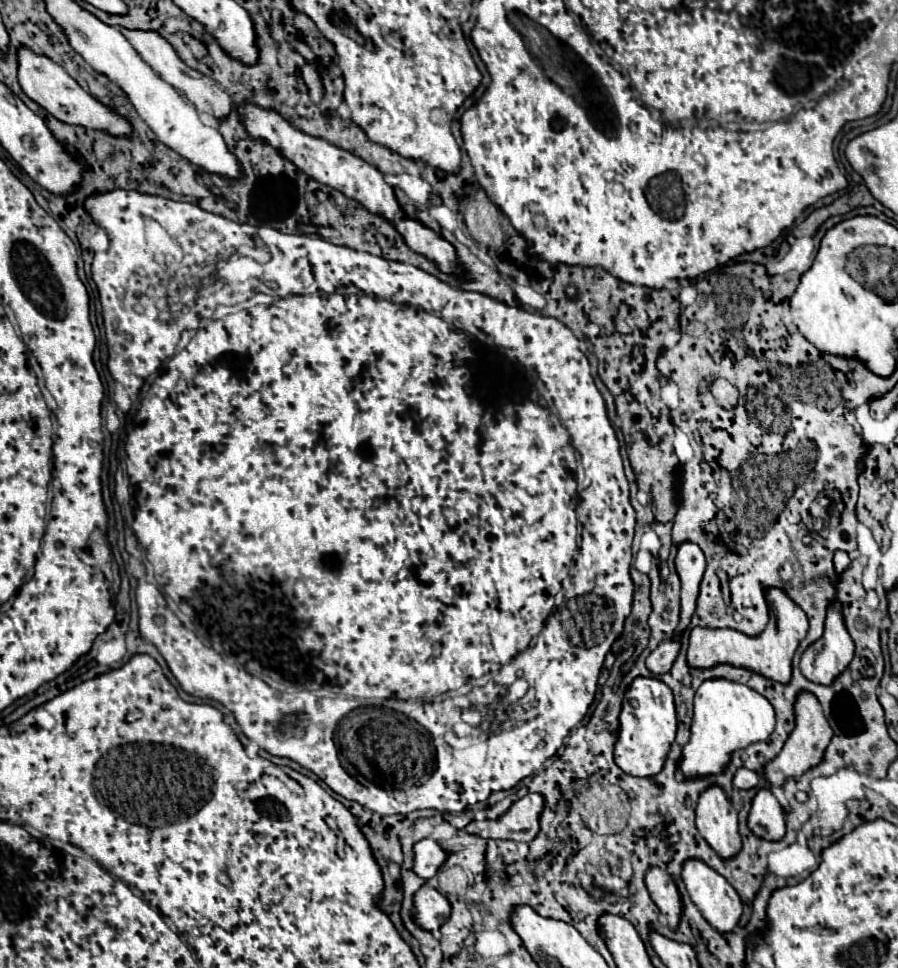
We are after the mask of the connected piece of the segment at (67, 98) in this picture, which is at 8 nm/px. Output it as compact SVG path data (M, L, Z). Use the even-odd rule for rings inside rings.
M19 47L17 49L17 79L23 89L23 93L33 99L37 105L47 109L55 119L69 123L69 125L81 125L87 129L103 129L111 135L129 135L131 125L111 107L101 105L97 99L93 99L89 93L85 93L77 81L57 63L53 63L45 55L37 55L29 47Z

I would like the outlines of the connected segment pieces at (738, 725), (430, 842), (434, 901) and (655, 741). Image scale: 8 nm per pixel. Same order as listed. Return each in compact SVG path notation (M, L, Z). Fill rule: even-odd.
M707 679L695 693L695 715L691 723L691 739L683 747L681 769L685 777L721 773L729 755L751 743L765 741L775 729L773 705L747 685L729 679Z
M427 837L413 845L413 871L421 879L431 879L443 863L445 851L435 843L435 839Z
M423 885L413 895L413 921L425 931L437 931L449 917L449 901L429 885Z
M637 677L621 703L621 715L619 715L619 729L617 729L617 741L615 741L615 763L619 769L623 769L627 775L637 777L651 777L657 775L665 763L665 757L671 749L671 743L675 741L677 731L677 719L675 719L675 705L673 705L673 693L665 683L651 677Z

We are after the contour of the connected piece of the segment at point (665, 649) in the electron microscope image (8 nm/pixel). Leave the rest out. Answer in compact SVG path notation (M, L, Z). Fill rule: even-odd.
M675 639L663 641L663 643L659 643L659 647L655 651L651 651L645 665L653 675L663 675L671 669L673 661L677 659L677 653L679 653L679 641L675 641Z

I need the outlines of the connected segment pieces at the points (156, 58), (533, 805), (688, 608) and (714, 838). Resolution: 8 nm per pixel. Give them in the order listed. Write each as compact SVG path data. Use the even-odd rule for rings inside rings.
M119 27L119 29L121 29L121 33L125 35L125 39L135 47L135 51L141 55L141 59L143 59L149 67L153 67L153 71L155 71L163 81L167 81L167 83L173 85L179 93L183 93L183 95L187 97L187 101L191 101L191 103L197 107L197 111L211 113L211 115L215 115L215 117L225 117L225 115L229 115L229 111L231 111L231 107L233 107L231 97L229 97L217 83L213 83L213 79L209 79L209 77L201 75L199 71L187 67L187 65L179 59L179 55L175 53L175 49L169 45L169 41L163 39L157 31L127 29L127 27Z
M529 793L517 799L501 817L471 821L463 831L473 833L485 839L513 839L529 841L537 835L537 815L541 815L543 799L537 793Z
M685 541L677 549L675 569L681 579L681 619L687 623L695 611L699 583L705 571L705 555L699 545Z
M719 785L707 787L697 801L697 829L701 837L721 855L729 857L741 849L737 833L737 811Z

